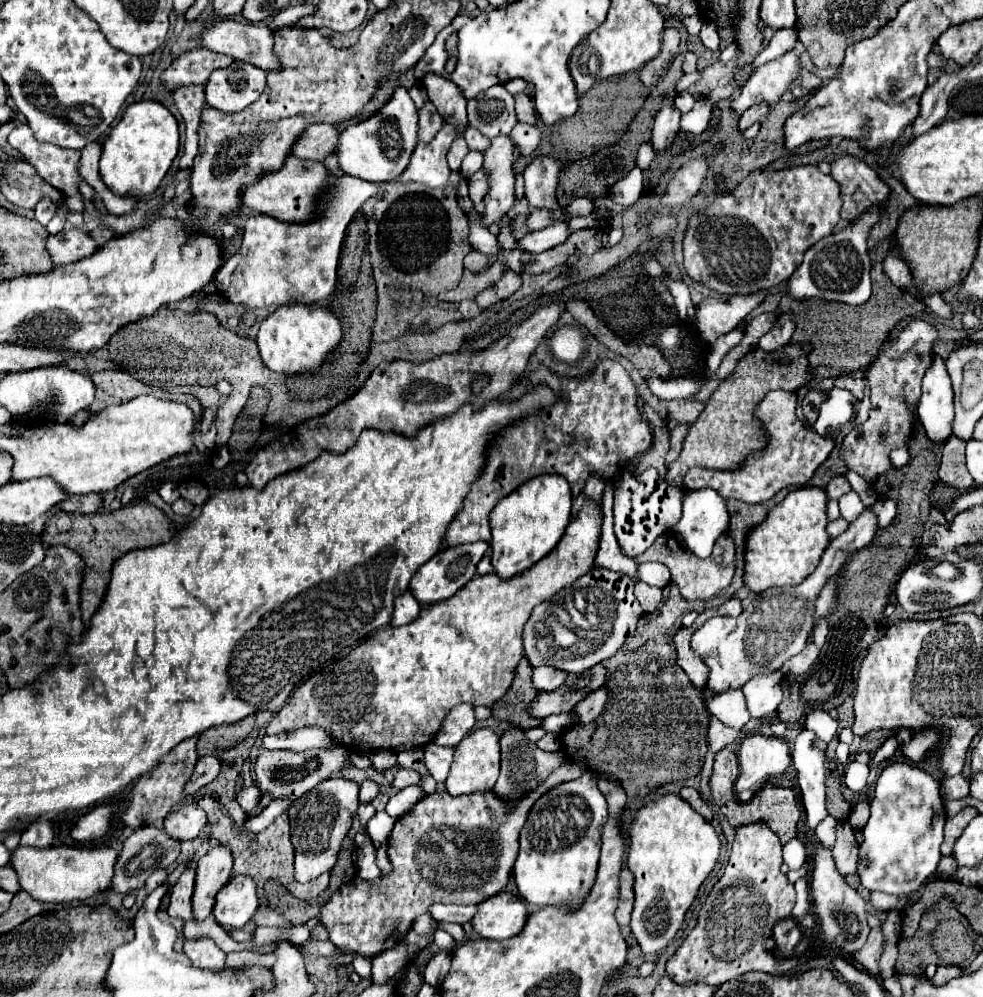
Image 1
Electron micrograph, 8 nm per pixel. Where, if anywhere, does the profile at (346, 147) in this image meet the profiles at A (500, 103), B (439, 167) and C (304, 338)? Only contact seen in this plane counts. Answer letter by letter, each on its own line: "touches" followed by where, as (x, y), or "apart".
A: apart
B: touches (408, 162)
C: apart

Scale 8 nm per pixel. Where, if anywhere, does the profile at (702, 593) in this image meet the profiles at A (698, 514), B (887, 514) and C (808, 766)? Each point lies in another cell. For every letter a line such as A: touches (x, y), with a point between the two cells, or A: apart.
A: touches (691, 551)
B: apart
C: apart

